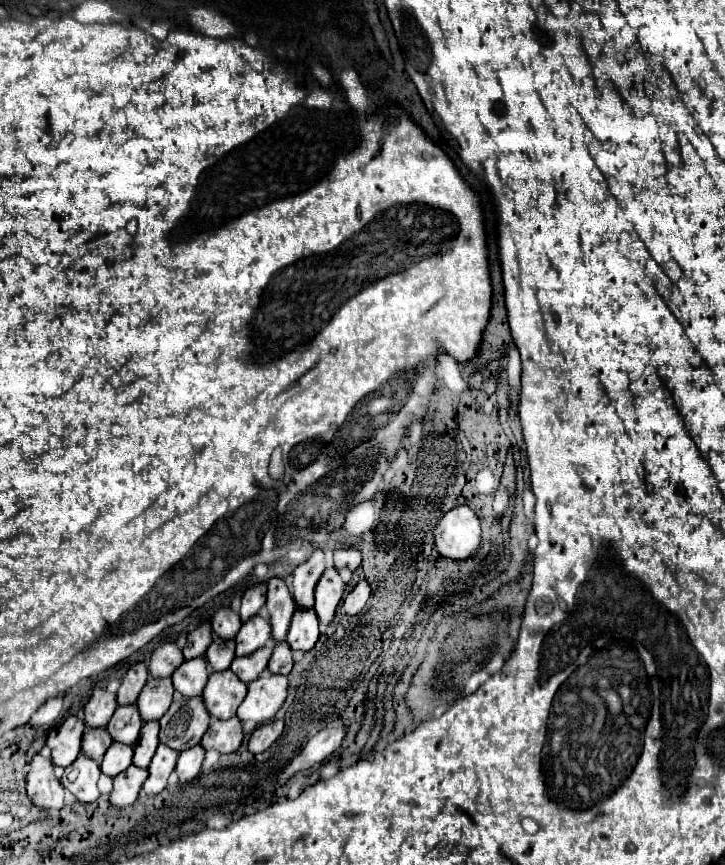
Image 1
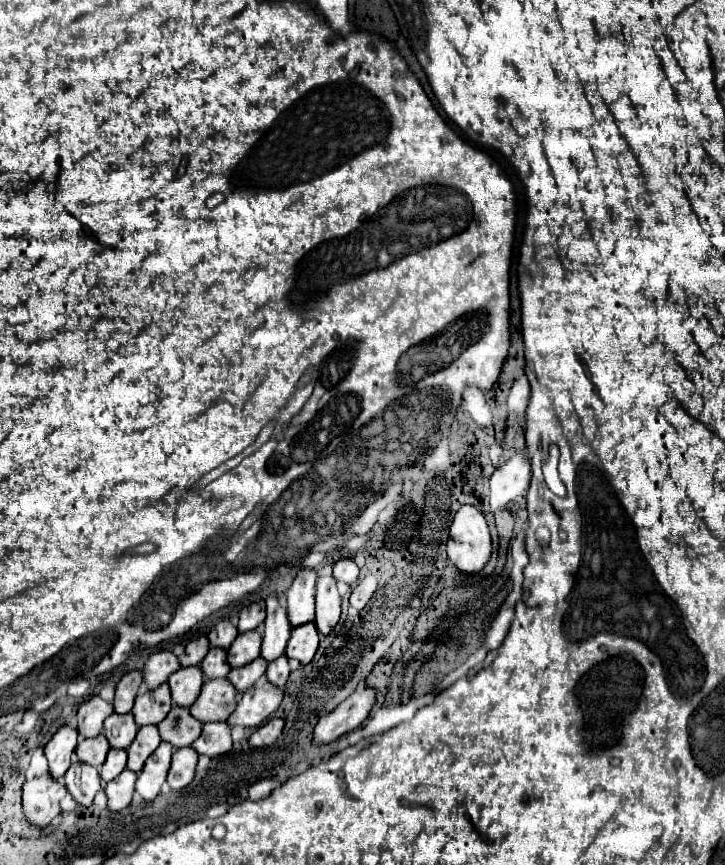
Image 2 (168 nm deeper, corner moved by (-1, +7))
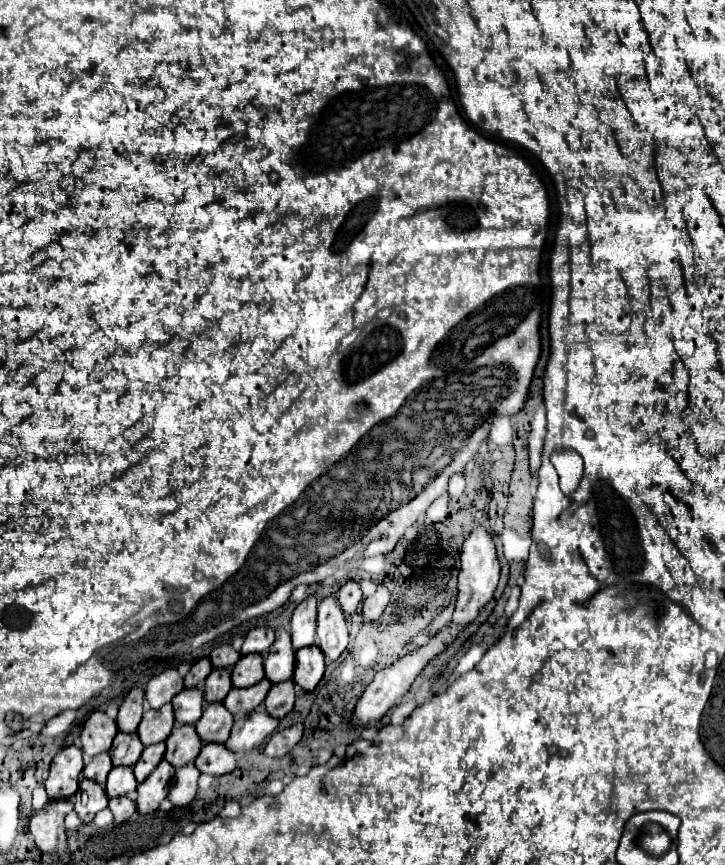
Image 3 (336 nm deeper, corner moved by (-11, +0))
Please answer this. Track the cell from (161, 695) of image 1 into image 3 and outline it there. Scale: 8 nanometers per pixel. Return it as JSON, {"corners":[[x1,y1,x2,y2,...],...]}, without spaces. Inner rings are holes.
{"corners":[[164,704,164,708,150,708,144,712,144,718,138,726,138,736,144,746,164,742,174,726,174,710,172,704]]}

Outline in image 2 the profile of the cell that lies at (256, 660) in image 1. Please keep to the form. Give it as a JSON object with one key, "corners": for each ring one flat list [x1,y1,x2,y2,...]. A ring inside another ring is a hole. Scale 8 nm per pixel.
{"corners":[[258,657,256,661,252,661,252,665,244,665,240,669,232,669,228,673,228,681,234,685,234,689,238,693,244,693,246,689,250,689,254,683,260,681,260,677,266,673,266,661,262,657]]}

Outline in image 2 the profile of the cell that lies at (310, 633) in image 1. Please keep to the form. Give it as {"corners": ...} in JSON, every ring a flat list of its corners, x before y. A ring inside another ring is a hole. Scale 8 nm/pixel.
{"corners":[[312,623,292,629,292,635,286,647,288,659,298,659,300,665,308,665,316,649,318,649,318,631]]}

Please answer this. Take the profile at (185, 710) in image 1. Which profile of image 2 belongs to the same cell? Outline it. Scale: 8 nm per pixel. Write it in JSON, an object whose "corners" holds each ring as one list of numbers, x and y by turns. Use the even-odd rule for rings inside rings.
{"corners":[[172,705,164,721,158,723,162,741,168,741,172,747,190,747,202,733,202,723,196,721,188,709]]}

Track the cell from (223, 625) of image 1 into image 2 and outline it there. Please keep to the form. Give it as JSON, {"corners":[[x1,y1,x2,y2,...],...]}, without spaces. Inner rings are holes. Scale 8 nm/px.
{"corners":[[220,621,216,627,212,627,212,631,208,633,208,641,212,647,222,647,228,649,232,645,232,641,238,637,236,627,230,621]]}

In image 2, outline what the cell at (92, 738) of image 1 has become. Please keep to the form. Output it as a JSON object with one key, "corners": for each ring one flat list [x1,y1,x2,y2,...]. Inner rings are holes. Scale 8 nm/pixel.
{"corners":[[98,735,98,737,92,737,92,739,82,739,76,747,76,755,82,763,86,765,92,765,94,769,100,771,102,763,106,761,106,755,108,755,108,741,104,735]]}

